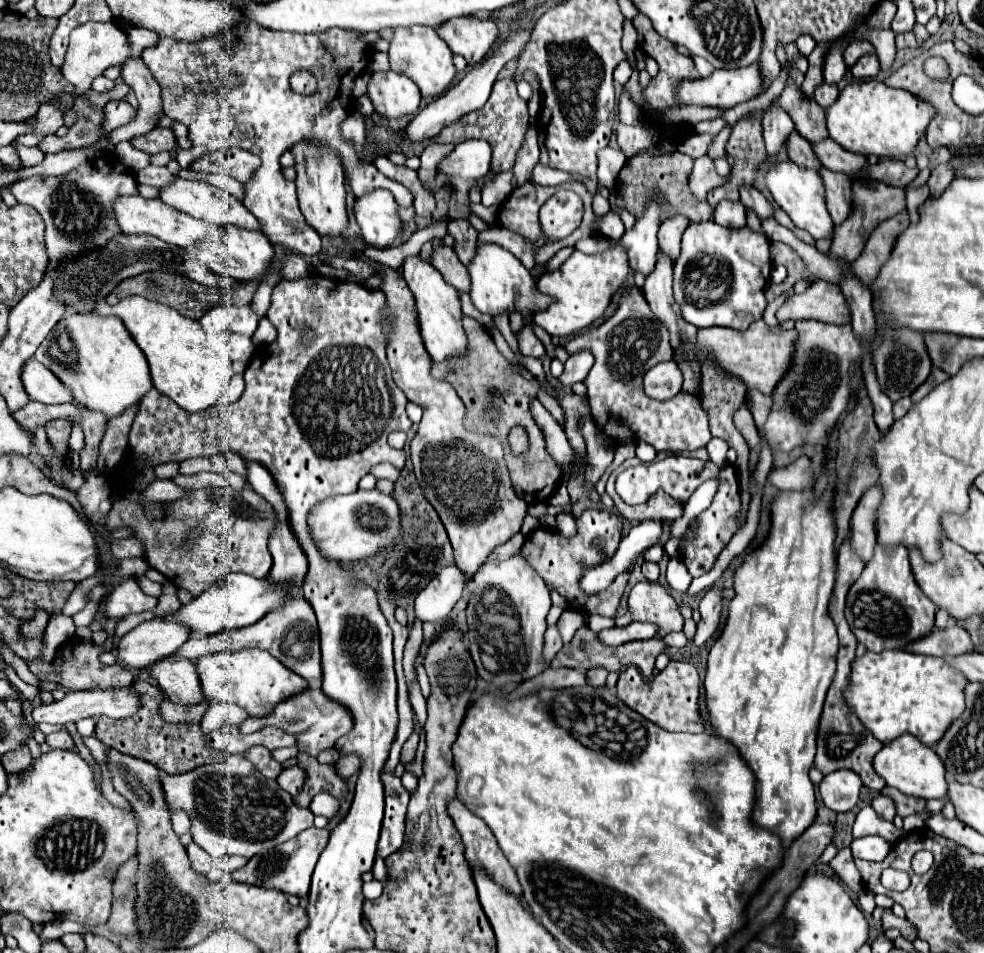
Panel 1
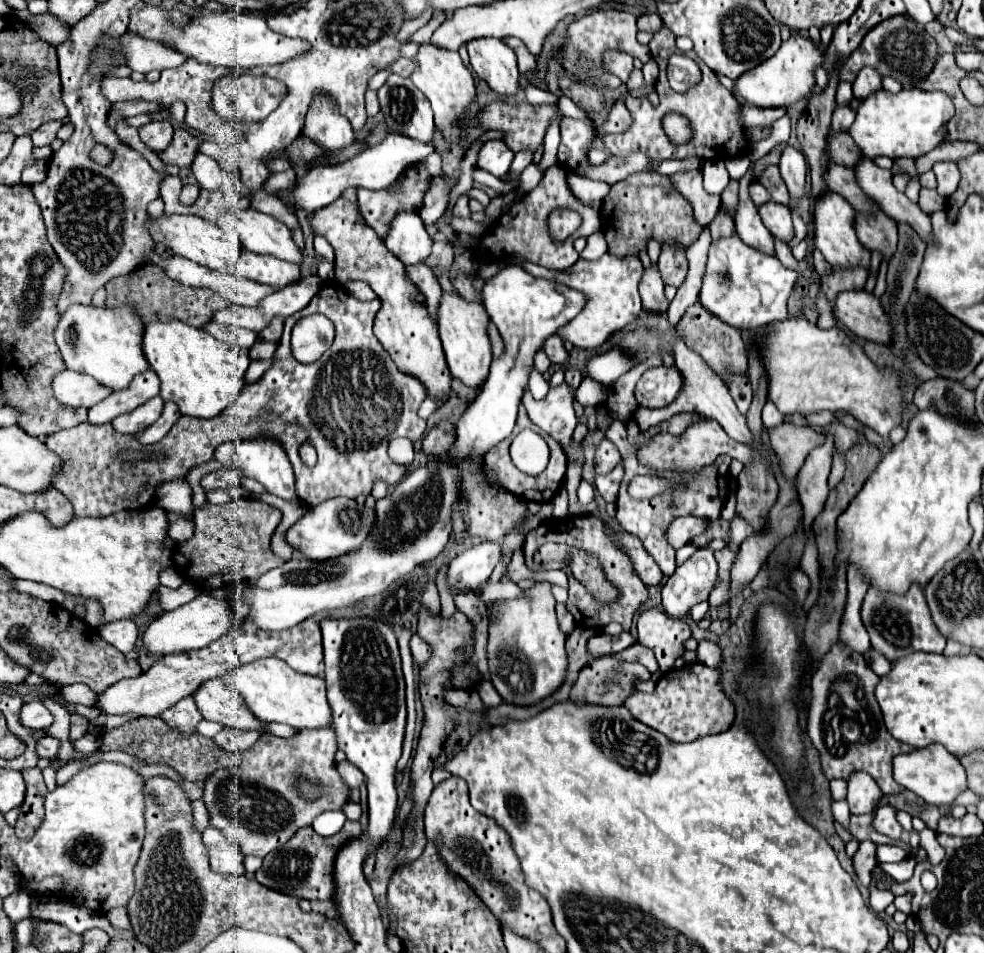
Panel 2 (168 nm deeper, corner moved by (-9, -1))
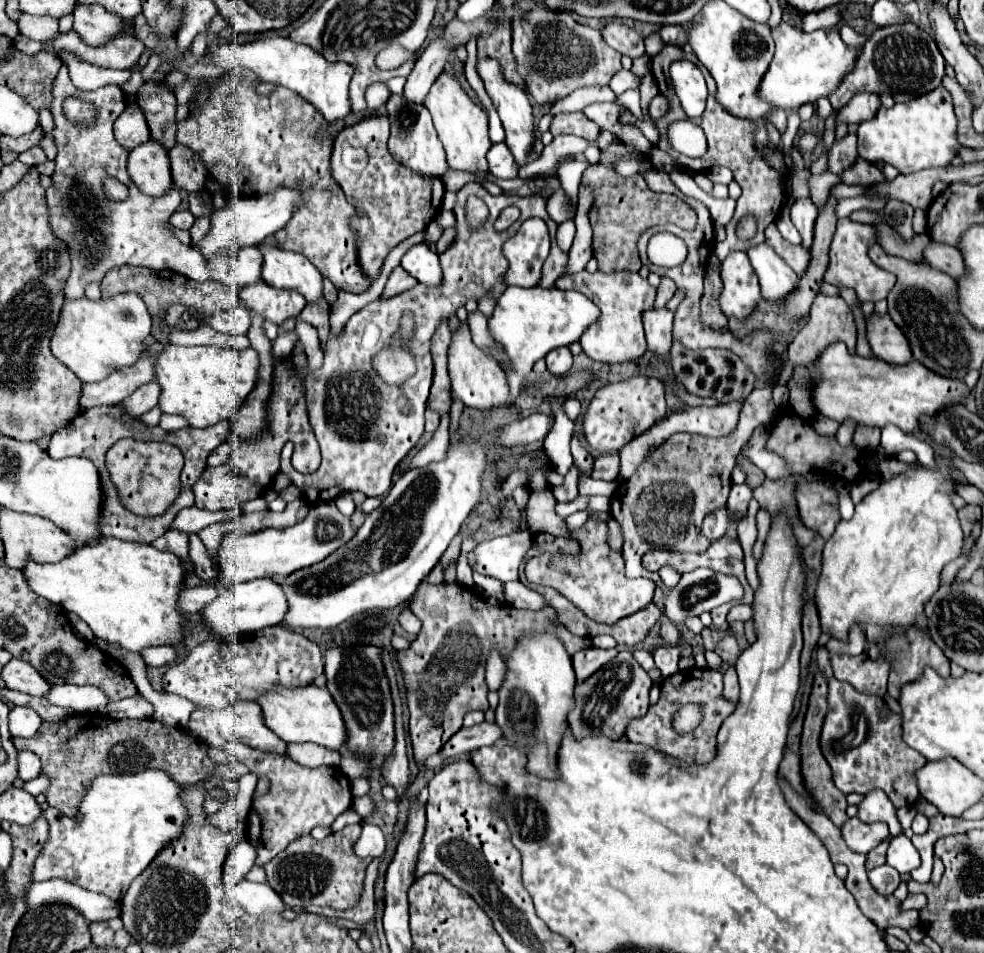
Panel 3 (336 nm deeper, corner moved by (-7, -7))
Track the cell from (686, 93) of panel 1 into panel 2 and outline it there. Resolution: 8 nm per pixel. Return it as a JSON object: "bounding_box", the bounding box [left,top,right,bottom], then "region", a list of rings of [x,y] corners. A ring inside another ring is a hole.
{"bounding_box":[735,34,825,108],"region":[[[791,34],[789,40],[781,44],[775,56],[765,60],[761,66],[745,72],[737,82],[735,82],[735,94],[739,100],[751,106],[761,106],[761,108],[779,108],[779,106],[789,106],[801,98],[807,98],[813,92],[815,86],[815,70],[821,68],[825,62],[825,50],[813,42],[811,38],[805,38],[801,34]]]}

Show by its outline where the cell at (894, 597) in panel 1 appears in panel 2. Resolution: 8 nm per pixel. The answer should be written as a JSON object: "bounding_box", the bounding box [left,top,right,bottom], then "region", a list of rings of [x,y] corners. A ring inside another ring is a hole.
{"bounding_box":[861,586,945,664],"region":[[[911,586],[911,590],[905,596],[893,596],[893,594],[885,594],[881,590],[869,588],[867,596],[863,600],[861,618],[871,636],[873,650],[883,654],[891,664],[913,652],[941,654],[945,650],[945,638],[941,636],[937,626],[933,626],[923,590],[919,586]]]}

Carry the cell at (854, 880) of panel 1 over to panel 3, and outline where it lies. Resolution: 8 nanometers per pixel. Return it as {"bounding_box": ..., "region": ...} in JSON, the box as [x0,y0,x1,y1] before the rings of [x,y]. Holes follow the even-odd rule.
{"bounding_box":[865,840,889,870],"region":[[[889,840],[881,842],[877,848],[873,848],[873,850],[867,854],[867,864],[865,864],[867,870],[873,870],[873,868],[885,864],[885,852],[887,852],[887,846],[889,846]]]}

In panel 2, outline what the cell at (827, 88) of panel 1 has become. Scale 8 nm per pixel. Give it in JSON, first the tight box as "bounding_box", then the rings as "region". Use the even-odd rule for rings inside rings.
{"bounding_box":[833,106,855,132],"region":[[[837,106],[835,114],[833,114],[833,132],[849,132],[849,126],[855,120],[855,112],[849,106]]]}

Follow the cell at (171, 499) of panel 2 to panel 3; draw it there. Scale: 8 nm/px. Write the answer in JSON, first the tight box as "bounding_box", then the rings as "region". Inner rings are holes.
{"bounding_box":[189,532,219,580],"region":[[[195,532],[189,534],[189,558],[191,558],[191,562],[195,566],[195,574],[199,574],[199,578],[213,580],[213,578],[219,576],[217,568],[213,566],[211,558],[205,552],[205,546],[203,546],[201,538]]]}

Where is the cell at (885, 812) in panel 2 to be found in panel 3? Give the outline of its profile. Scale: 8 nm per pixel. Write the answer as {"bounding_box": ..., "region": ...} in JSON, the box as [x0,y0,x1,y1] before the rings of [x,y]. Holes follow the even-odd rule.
{"bounding_box":[841,818,891,854],"region":[[[851,818],[841,828],[841,832],[843,832],[847,846],[855,852],[861,852],[861,854],[867,854],[869,850],[873,850],[875,846],[879,846],[883,840],[887,840],[891,836],[887,824],[881,824],[881,822],[865,824],[859,818]]]}

